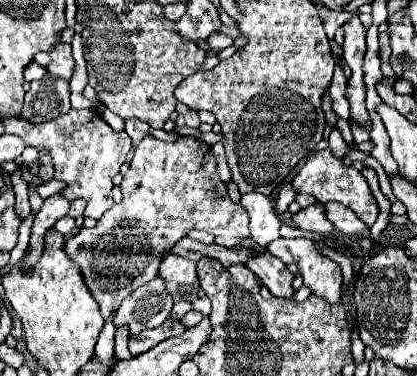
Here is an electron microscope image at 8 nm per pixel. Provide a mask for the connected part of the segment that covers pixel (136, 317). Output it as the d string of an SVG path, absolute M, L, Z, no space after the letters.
M154 278L152 282L136 288L116 310L114 326L120 330L128 326L130 336L136 336L144 330L160 326L172 310L172 296L166 294L162 278Z

